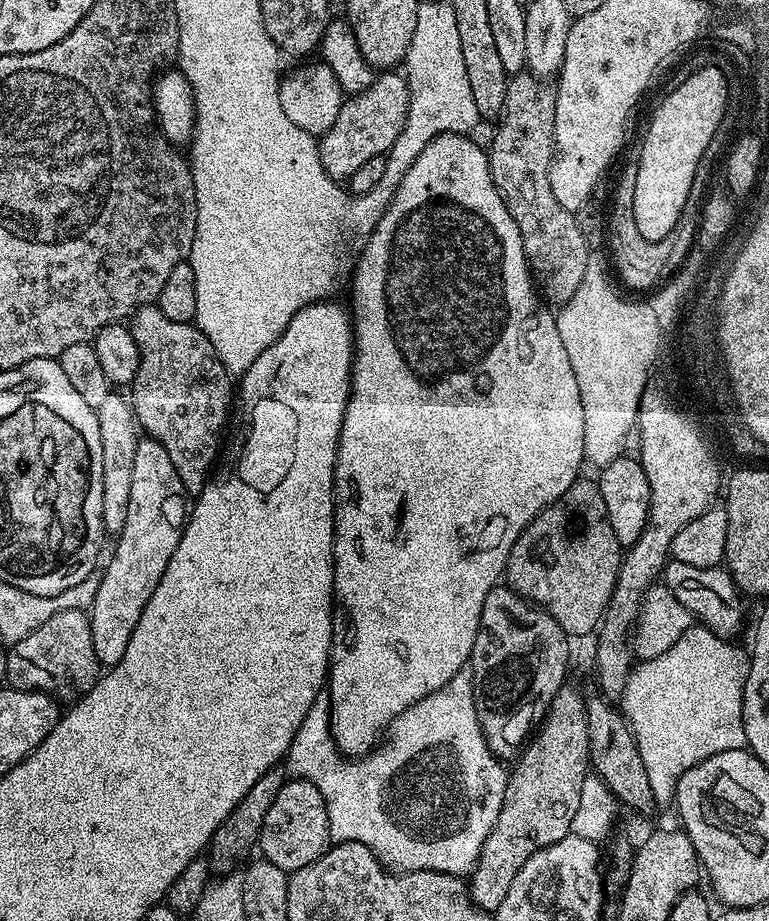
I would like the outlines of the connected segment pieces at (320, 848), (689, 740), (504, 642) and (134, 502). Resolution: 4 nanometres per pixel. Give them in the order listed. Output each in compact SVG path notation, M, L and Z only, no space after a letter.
M285 779L282 790L278 790L278 798L274 798L270 810L266 813L266 822L262 822L260 827L259 855L291 874L322 858L332 843L326 802L318 786L314 786L314 782L309 780Z
M693 626L666 654L658 658L641 660L629 671L624 693L618 697L636 745L642 754L642 766L646 766L646 778L650 780L653 801L657 805L673 803L678 778L686 774L698 762L726 750L738 750L747 745L744 729L744 687L748 678L750 656L738 645L723 636L717 636L709 628Z
M497 586L490 590L490 594L486 594L486 602L482 602L478 634L472 647L470 671L476 717L482 726L488 748L501 761L511 761L523 749L538 722L548 712L554 694L558 694L558 690L566 683L567 676L564 675L568 672L568 643L570 637L562 630L562 626L558 626L556 619L514 589Z
M141 438L134 453L134 475L130 485L130 506L126 510L126 526L115 537L116 549L100 576L98 590L92 593L88 621L90 638L94 641L94 654L105 669L113 668L126 654L130 636L150 594L158 590L174 550L184 533L184 525L190 515L190 500L170 462L170 454L157 440Z

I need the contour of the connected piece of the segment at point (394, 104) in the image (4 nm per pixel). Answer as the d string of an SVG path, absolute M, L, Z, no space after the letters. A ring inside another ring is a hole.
M384 70L373 79L372 85L366 90L349 95L338 110L334 124L319 137L320 162L322 170L331 180L337 182L347 181L348 177L364 165L370 158L387 154L390 146L394 146L394 138L402 134L402 126L408 117L408 82L399 71Z

